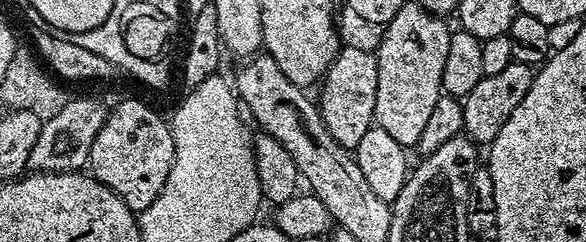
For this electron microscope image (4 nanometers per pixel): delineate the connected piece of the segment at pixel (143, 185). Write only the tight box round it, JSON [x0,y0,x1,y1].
[87,99,175,213]

